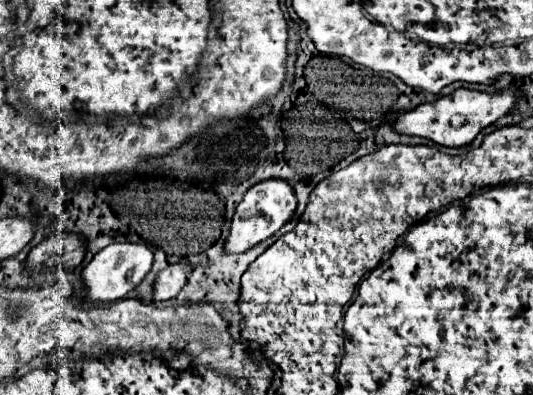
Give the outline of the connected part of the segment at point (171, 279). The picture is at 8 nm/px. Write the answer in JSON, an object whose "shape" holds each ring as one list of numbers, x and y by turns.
{"shape":[[175,264,175,266,169,266,163,272,159,272,159,276,155,278,155,284,153,284,153,302,163,302,169,298,175,298,179,294,179,290,185,286,189,270,191,268,185,264]]}

